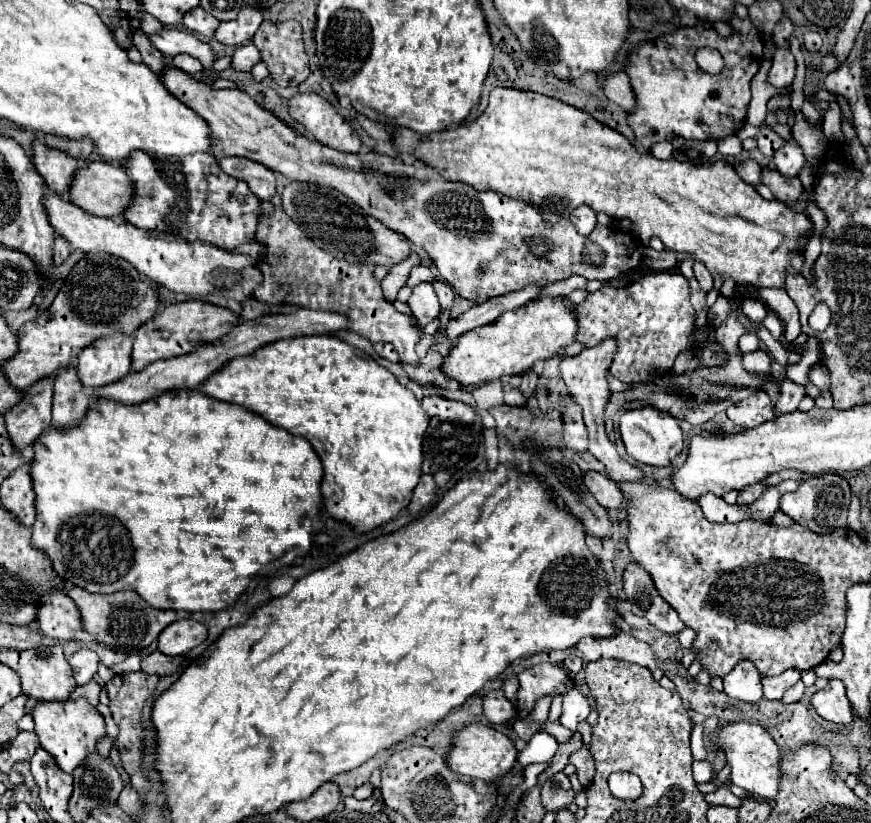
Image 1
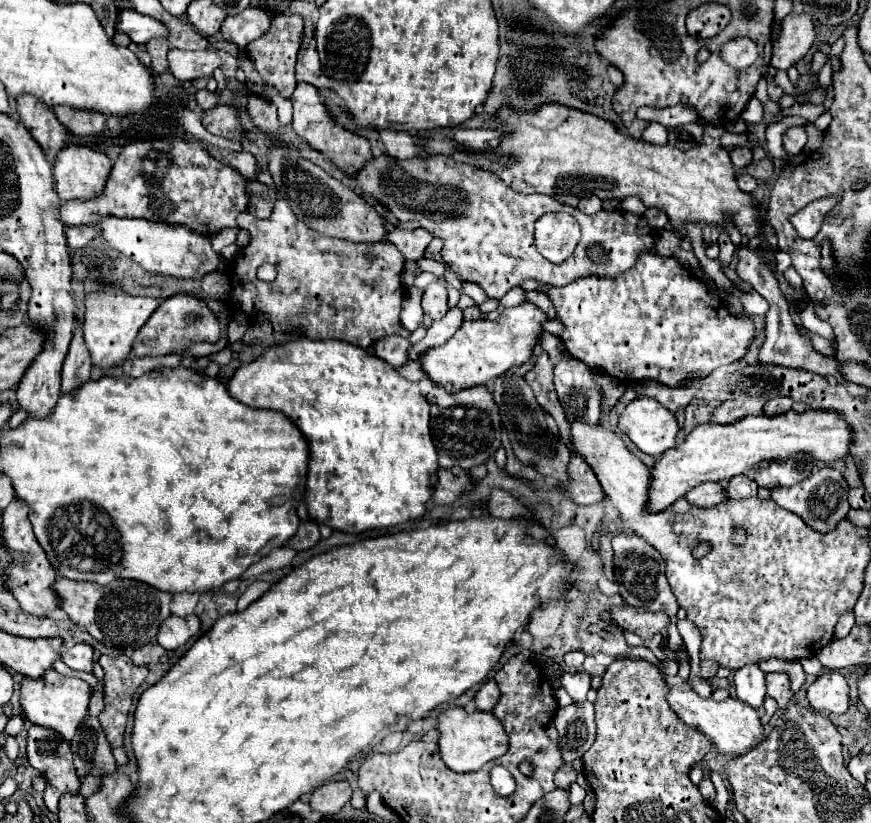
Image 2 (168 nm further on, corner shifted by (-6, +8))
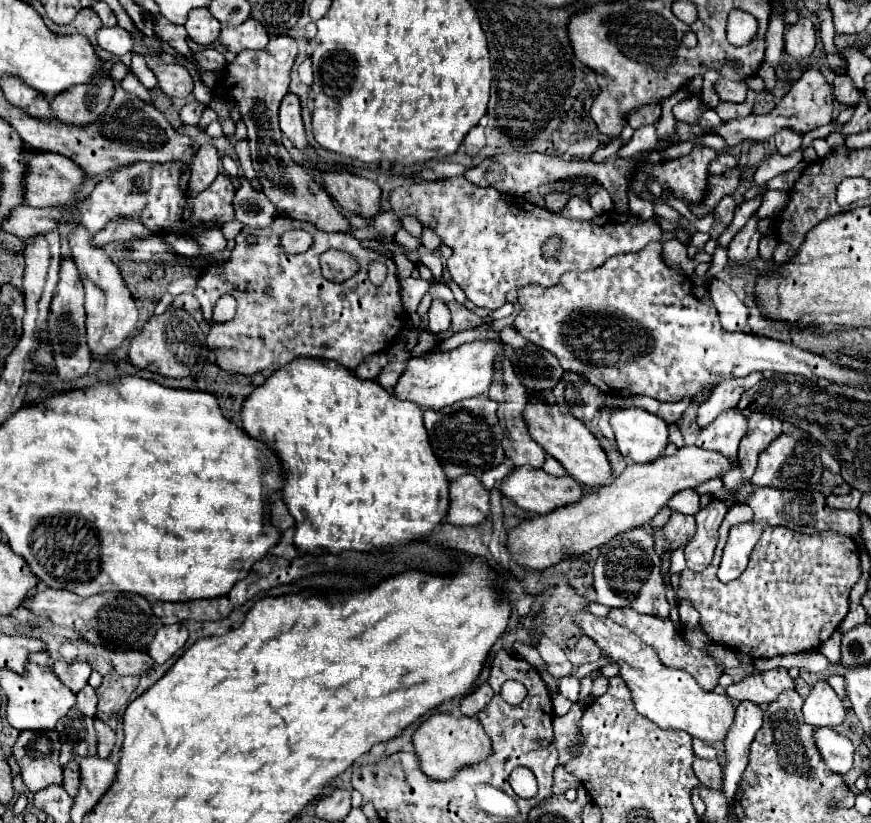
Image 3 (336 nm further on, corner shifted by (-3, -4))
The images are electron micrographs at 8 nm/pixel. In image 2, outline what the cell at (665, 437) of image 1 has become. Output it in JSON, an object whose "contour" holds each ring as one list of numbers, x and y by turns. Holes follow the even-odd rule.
{"contour":[[635,398,629,402,619,416,619,428,641,452,655,458,677,446,677,418,655,398]]}

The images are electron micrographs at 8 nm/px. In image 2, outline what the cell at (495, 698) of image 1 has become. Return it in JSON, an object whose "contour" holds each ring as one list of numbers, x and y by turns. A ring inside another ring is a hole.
{"contour":[[489,680,475,696,475,702,477,702,477,708,479,710,487,710,491,712,495,708,495,704,499,702,499,686,495,680]]}

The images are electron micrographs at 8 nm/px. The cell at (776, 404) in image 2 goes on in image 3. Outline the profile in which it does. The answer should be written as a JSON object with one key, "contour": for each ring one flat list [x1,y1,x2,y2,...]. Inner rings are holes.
{"contour":[[752,412,748,416,748,432,744,436,744,440,740,442,740,448,738,448,738,468,742,470,742,480,732,488,732,496,724,498,724,504,728,504,728,508,732,504,738,504,738,496,736,492,746,486,746,484,752,484,750,478,756,470,756,462,758,462,758,454,772,442,776,440,778,436,782,434,782,420,780,418,774,418,770,414,762,414,762,412]]}

